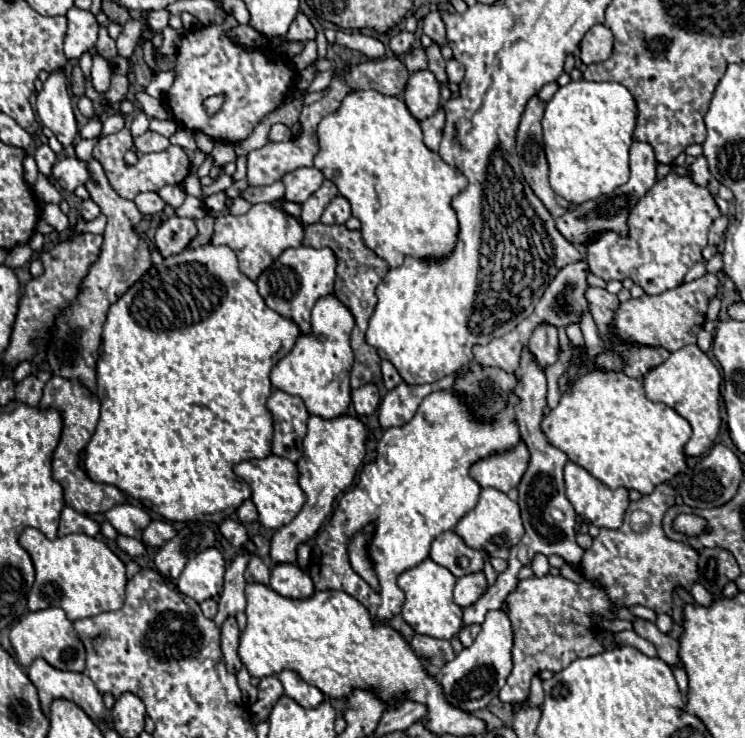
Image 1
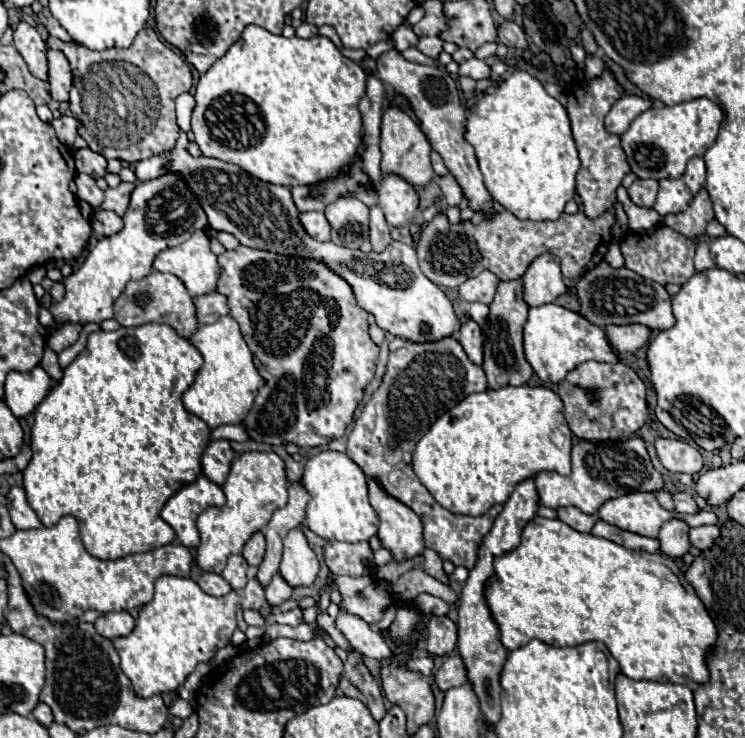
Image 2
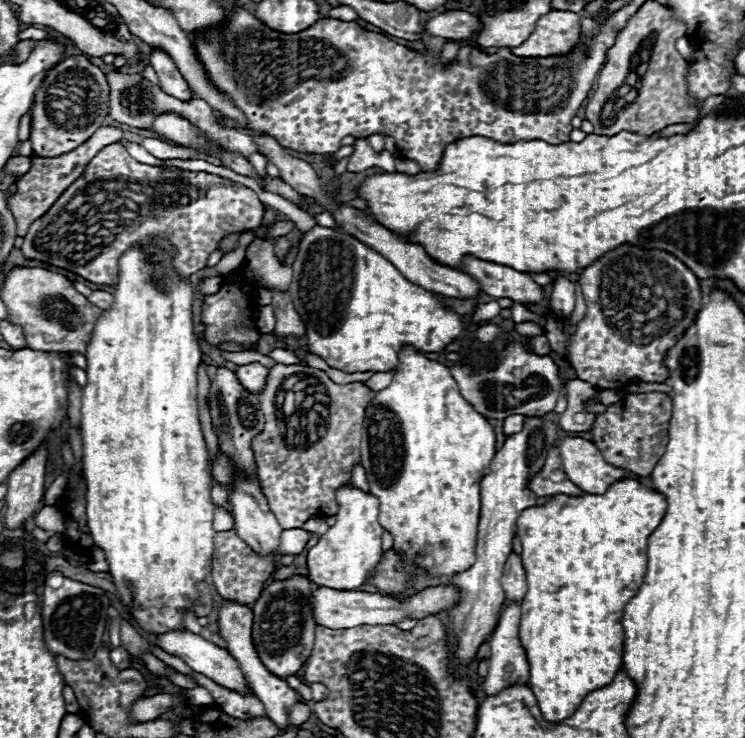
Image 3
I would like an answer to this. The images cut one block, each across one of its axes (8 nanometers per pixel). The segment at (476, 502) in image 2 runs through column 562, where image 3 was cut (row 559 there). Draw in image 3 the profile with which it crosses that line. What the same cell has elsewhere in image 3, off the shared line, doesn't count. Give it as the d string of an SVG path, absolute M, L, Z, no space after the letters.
M404 346L402 352L400 352L400 364L398 364L398 370L392 378L392 384L386 386L384 390L376 392L374 404L366 410L364 428L366 430L362 430L360 458L362 458L362 466L366 468L366 478L368 478L368 484L370 484L370 492L380 500L378 522L394 536L394 548L398 552L404 552L408 560L416 560L432 576L450 576L450 574L468 570L476 560L474 548L476 548L478 520L480 520L480 478L484 478L490 472L490 462L492 462L494 452L496 452L494 450L496 436L494 436L494 428L490 426L490 422L480 412L474 412L474 406L462 398L460 388L458 388L458 384L456 384L454 376L450 374L450 368L446 364L440 364L436 360L428 360L422 352L418 352L410 346Z

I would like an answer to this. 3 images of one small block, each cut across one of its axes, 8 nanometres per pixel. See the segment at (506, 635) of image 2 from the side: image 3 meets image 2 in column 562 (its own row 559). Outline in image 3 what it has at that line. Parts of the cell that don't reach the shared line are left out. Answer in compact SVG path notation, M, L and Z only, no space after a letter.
M626 478L626 480L618 480L614 484L608 486L608 490L604 494L582 494L582 496L566 496L566 494L558 494L548 498L548 502L544 506L534 506L528 508L526 512L522 512L522 516L518 518L518 536L522 540L522 564L526 568L526 580L528 580L528 592L522 600L522 620L520 620L520 642L526 650L528 656L528 664L530 664L530 688L538 700L538 706L544 714L544 718L548 722L560 722L564 718L570 718L576 708L580 706L580 702L594 690L608 686L616 672L622 666L622 652L624 652L624 626L622 626L622 614L624 614L624 606L626 602L638 592L642 578L646 574L646 544L648 544L648 536L656 530L656 526L662 522L666 514L666 498L656 492L654 488L644 486L642 482L634 480L634 478Z

